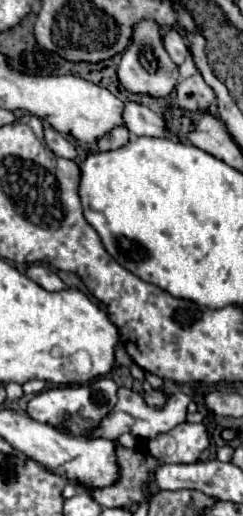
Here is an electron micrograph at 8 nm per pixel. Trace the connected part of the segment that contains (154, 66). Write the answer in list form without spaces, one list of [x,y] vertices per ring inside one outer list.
[[[144,18],[142,22],[138,22],[138,26],[134,26],[130,46],[122,52],[118,78],[130,92],[142,92],[158,98],[164,98],[172,92],[178,82],[178,66],[172,62],[172,58],[166,54],[166,48],[162,46],[158,22],[150,22],[150,18]]]

